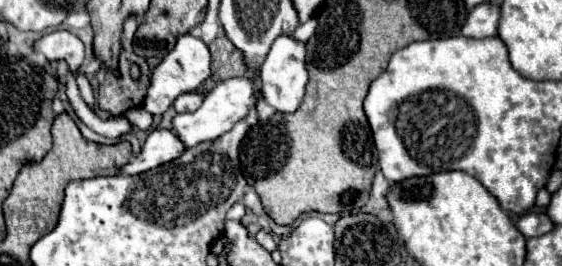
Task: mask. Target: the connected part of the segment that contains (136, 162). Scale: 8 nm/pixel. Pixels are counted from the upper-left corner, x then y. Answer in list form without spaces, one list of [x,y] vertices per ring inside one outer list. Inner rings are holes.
[[[151,130],[141,152],[137,156],[133,156],[125,166],[121,166],[123,174],[135,176],[141,172],[147,172],[151,168],[157,168],[165,162],[175,160],[177,156],[181,156],[185,150],[185,146],[177,140],[177,136],[171,130]]]

